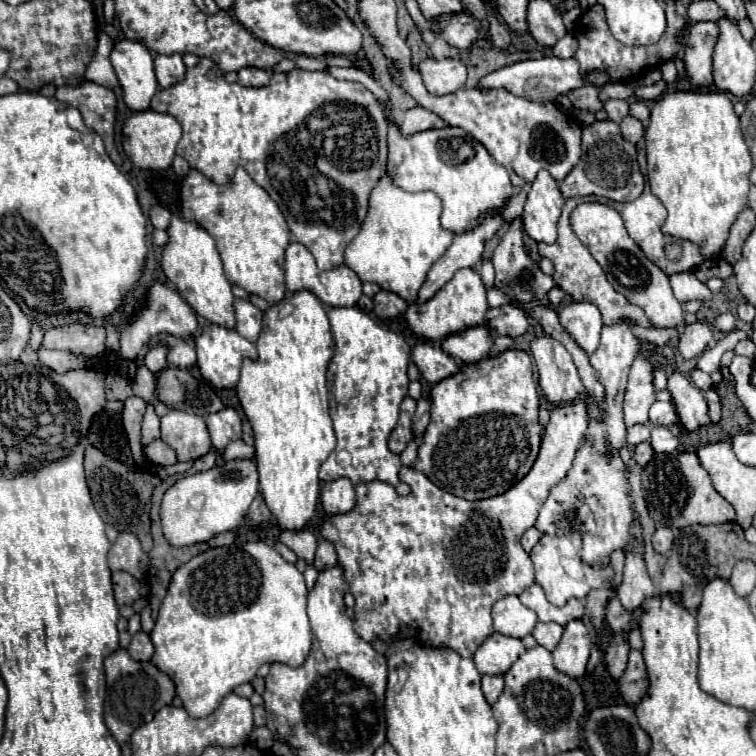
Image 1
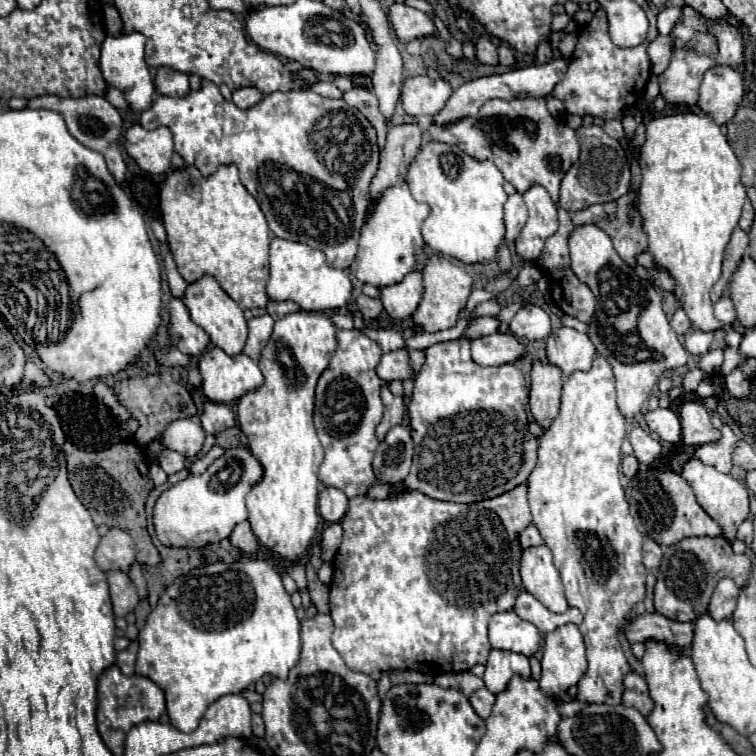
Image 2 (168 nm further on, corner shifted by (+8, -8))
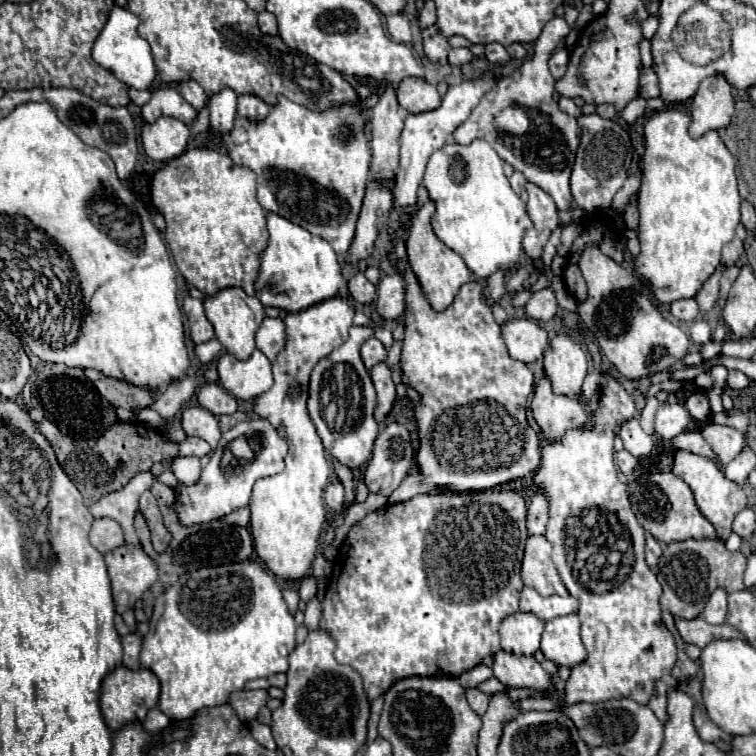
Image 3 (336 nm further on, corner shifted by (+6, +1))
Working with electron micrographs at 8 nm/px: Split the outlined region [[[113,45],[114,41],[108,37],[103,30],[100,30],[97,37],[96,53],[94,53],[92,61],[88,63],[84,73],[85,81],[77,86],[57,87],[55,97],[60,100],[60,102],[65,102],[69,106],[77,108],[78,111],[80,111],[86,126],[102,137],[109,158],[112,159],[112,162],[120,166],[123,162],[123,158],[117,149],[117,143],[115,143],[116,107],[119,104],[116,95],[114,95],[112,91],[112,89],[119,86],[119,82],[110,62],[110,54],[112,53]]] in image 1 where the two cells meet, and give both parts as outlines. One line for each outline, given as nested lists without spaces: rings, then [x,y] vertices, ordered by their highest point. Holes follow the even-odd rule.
[[[100,30],[97,37],[96,53],[94,53],[92,61],[88,63],[84,73],[85,81],[95,82],[95,84],[110,89],[119,86],[118,79],[110,62],[113,45],[114,41],[103,30]]]
[[[84,81],[77,86],[57,87],[55,97],[80,111],[86,126],[102,137],[109,158],[120,166],[123,158],[115,143],[116,107],[119,104],[112,89]]]

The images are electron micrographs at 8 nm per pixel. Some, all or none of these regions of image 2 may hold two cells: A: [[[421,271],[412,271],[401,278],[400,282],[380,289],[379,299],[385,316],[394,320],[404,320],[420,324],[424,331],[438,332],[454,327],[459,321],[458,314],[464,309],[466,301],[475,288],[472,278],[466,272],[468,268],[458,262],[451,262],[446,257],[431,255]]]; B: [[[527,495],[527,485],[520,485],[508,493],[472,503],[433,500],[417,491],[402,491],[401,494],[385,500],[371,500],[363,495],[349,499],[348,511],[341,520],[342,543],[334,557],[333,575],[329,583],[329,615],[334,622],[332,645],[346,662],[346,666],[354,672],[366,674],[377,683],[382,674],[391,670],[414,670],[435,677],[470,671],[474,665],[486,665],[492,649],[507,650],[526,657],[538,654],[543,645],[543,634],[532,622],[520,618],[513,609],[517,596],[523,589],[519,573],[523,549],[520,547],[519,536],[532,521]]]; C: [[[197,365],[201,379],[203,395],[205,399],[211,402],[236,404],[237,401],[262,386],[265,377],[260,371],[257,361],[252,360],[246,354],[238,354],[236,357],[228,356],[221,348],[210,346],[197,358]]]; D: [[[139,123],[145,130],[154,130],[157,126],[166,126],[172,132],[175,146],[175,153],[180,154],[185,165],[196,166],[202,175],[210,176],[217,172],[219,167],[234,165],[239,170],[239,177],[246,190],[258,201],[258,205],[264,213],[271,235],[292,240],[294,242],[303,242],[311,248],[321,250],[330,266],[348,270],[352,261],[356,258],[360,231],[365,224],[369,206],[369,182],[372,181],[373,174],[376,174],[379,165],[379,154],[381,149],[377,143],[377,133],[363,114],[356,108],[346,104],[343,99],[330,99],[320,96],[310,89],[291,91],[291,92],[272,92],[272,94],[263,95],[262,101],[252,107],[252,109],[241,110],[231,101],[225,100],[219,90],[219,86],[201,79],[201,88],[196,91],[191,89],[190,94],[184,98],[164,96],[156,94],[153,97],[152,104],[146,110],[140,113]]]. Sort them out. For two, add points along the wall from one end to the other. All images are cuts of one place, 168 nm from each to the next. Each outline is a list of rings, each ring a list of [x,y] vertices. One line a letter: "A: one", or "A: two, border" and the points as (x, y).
A: two, border (421, 271), (421, 297), (410, 316), (410, 320)
B: two, border (513, 609), (497, 612), (490, 619), (488, 624), (488, 641), (493, 648)
C: one
D: one

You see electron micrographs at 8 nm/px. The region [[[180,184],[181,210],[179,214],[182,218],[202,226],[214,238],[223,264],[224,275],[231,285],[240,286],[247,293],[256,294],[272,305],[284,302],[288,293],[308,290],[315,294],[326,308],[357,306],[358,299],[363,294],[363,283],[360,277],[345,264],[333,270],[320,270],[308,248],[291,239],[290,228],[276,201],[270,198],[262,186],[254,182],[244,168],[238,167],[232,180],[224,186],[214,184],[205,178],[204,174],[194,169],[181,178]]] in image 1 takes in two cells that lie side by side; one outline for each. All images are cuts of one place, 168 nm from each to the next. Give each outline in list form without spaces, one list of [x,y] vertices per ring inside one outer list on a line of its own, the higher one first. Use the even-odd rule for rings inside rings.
[[[241,167],[235,170],[232,180],[224,186],[214,184],[205,178],[204,174],[194,169],[181,178],[180,184],[181,210],[179,214],[182,218],[202,226],[214,238],[228,282],[244,288],[247,293],[264,298],[269,304],[275,305],[284,302],[285,297],[288,296],[284,273],[285,252],[292,239],[286,218],[276,201],[272,200],[268,192],[256,184],[248,172]]]
[[[293,240],[287,246],[285,252],[284,273],[288,293],[308,290],[312,294],[315,294],[316,298],[326,308],[357,306],[358,299],[363,294],[363,283],[351,268],[342,264],[342,266],[338,266],[333,270],[320,270],[308,248]]]

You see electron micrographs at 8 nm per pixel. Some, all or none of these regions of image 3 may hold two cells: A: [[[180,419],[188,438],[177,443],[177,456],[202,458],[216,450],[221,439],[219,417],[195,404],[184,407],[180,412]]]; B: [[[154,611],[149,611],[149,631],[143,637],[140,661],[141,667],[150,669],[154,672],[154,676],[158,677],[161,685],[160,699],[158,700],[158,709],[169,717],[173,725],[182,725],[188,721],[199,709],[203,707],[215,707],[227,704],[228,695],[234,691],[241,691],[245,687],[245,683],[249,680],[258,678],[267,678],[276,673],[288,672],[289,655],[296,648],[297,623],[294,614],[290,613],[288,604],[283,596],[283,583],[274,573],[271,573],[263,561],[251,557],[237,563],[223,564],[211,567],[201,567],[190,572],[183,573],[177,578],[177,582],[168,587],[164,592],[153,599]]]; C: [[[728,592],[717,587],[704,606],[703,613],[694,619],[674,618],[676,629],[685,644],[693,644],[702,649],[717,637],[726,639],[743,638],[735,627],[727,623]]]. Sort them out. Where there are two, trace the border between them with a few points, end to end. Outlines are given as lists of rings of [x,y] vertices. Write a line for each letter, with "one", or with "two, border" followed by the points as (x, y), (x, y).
A: two, border (188, 437), (197, 436), (205, 440), (212, 450)
B: one
C: two, border (701, 613), (701, 616), (712, 624), (726, 622)

